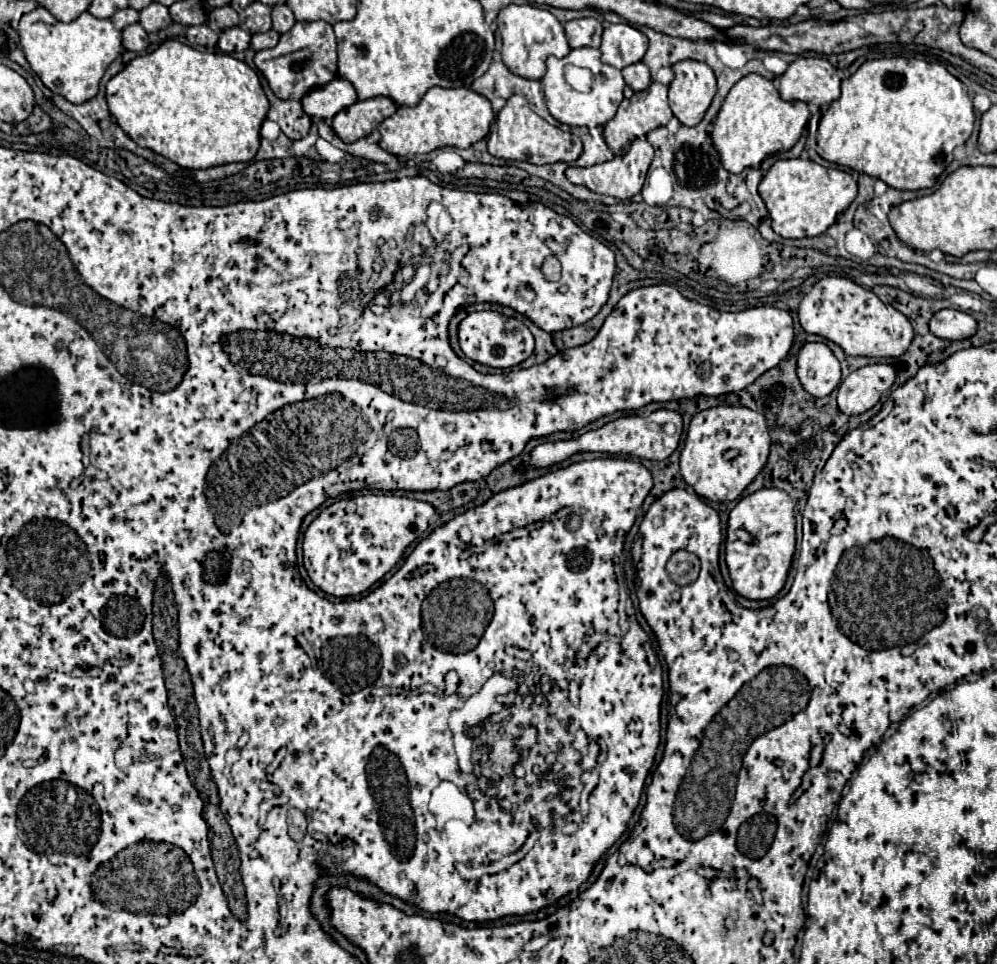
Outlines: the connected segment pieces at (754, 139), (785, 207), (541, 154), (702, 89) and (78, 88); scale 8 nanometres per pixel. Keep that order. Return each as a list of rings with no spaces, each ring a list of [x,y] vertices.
[[[749,74],[729,90],[713,124],[711,140],[721,156],[723,168],[731,174],[739,174],[743,168],[759,168],[767,156],[791,150],[810,116],[806,103],[785,102],[771,80]]]
[[[777,160],[759,184],[773,230],[783,238],[809,238],[823,234],[857,196],[857,182],[849,172],[825,168],[811,160]]]
[[[513,94],[505,108],[497,116],[497,138],[491,138],[489,142],[489,154],[503,158],[503,160],[525,160],[537,166],[543,164],[555,164],[555,162],[575,162],[583,150],[581,140],[573,136],[571,132],[563,132],[561,128],[551,126],[541,116],[537,116],[525,96]]]
[[[681,60],[671,70],[675,74],[669,84],[669,104],[673,116],[683,126],[697,126],[715,96],[715,74],[705,62],[697,60]]]
[[[35,8],[21,18],[17,32],[23,54],[33,72],[51,92],[61,94],[73,104],[83,104],[97,94],[99,80],[107,66],[123,52],[121,32],[115,30],[111,20],[99,20],[89,12],[83,12],[73,22],[65,24],[55,22],[55,18],[45,8]]]

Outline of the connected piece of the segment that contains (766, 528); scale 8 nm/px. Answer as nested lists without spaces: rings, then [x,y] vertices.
[[[777,488],[757,490],[737,502],[729,512],[725,562],[733,588],[749,600],[769,600],[785,586],[795,552],[795,514],[793,500]]]

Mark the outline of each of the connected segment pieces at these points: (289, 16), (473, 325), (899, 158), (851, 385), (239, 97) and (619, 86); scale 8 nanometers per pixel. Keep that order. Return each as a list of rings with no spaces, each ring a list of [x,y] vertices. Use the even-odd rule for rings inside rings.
[[[285,4],[275,6],[275,8],[273,8],[271,18],[273,18],[273,30],[275,30],[275,32],[279,32],[279,34],[283,34],[283,32],[291,30],[291,28],[293,28],[293,24],[295,24],[295,16],[293,16],[293,12],[291,12]]]
[[[471,312],[457,326],[457,338],[463,354],[473,362],[491,366],[491,368],[511,368],[531,356],[535,348],[535,340],[529,328],[511,316],[499,312]]]
[[[884,57],[863,62],[853,76],[841,82],[841,96],[831,102],[819,120],[817,148],[821,158],[849,166],[861,174],[871,174],[891,188],[921,190],[935,186],[939,174],[951,164],[953,150],[963,146],[971,136],[973,124],[975,110],[965,86],[939,62],[927,62],[915,57]]]
[[[889,364],[863,366],[851,372],[837,390],[837,406],[843,414],[863,414],[871,410],[883,392],[891,388],[895,368]]]
[[[179,40],[163,42],[157,50],[137,56],[115,74],[107,84],[107,104],[115,122],[133,142],[188,170],[253,160],[261,140],[259,128],[269,110],[269,102],[253,68],[229,54],[199,51]]]
[[[579,48],[579,50],[571,50],[565,58],[555,58],[555,56],[547,58],[547,74],[541,78],[541,86],[543,86],[543,92],[545,92],[545,104],[547,104],[547,108],[549,108],[549,112],[555,120],[559,120],[561,124],[567,124],[567,126],[593,128],[593,126],[607,124],[615,116],[615,112],[617,112],[617,108],[623,100],[625,80],[621,76],[621,70],[601,62],[601,50],[597,50],[597,48]],[[567,64],[589,68],[593,72],[591,92],[581,94],[565,82],[563,68]]]

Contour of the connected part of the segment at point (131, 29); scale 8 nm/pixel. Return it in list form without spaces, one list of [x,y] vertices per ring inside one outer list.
[[[131,24],[123,30],[123,46],[125,50],[133,50],[133,52],[143,52],[149,44],[147,32],[143,30],[141,24]]]

